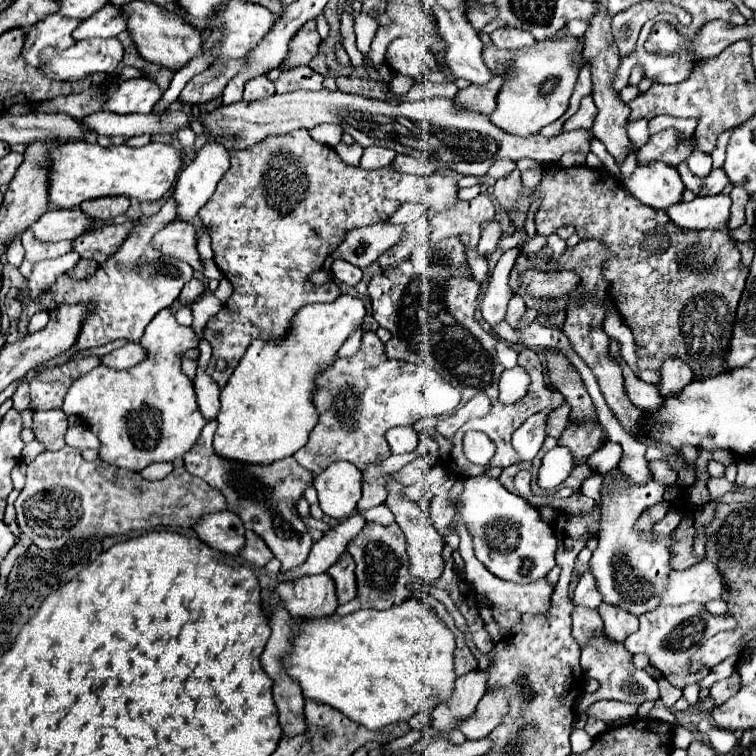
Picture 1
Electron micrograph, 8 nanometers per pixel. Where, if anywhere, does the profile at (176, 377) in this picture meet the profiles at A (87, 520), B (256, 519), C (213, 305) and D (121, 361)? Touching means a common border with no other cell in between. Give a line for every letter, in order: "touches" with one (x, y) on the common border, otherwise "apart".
A: touches (117, 466)
B: touches (196, 439)
C: touches (194, 333)
D: touches (131, 366)

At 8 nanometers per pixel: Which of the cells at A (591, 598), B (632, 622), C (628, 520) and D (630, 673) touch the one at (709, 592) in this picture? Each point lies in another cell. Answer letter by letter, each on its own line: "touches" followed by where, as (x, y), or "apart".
A: apart
B: apart
C: touches (666, 586)
D: apart

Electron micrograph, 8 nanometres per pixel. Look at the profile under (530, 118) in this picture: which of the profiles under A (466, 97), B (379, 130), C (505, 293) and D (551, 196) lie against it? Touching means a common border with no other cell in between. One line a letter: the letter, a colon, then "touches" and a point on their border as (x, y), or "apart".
A: touches (498, 92)
B: touches (508, 131)
C: apart
D: apart

